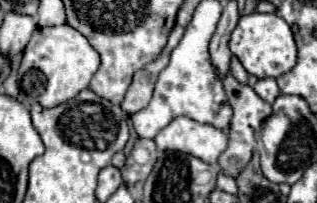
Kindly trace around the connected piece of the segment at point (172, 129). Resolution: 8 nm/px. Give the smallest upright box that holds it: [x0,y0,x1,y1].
[153,118,227,166]

